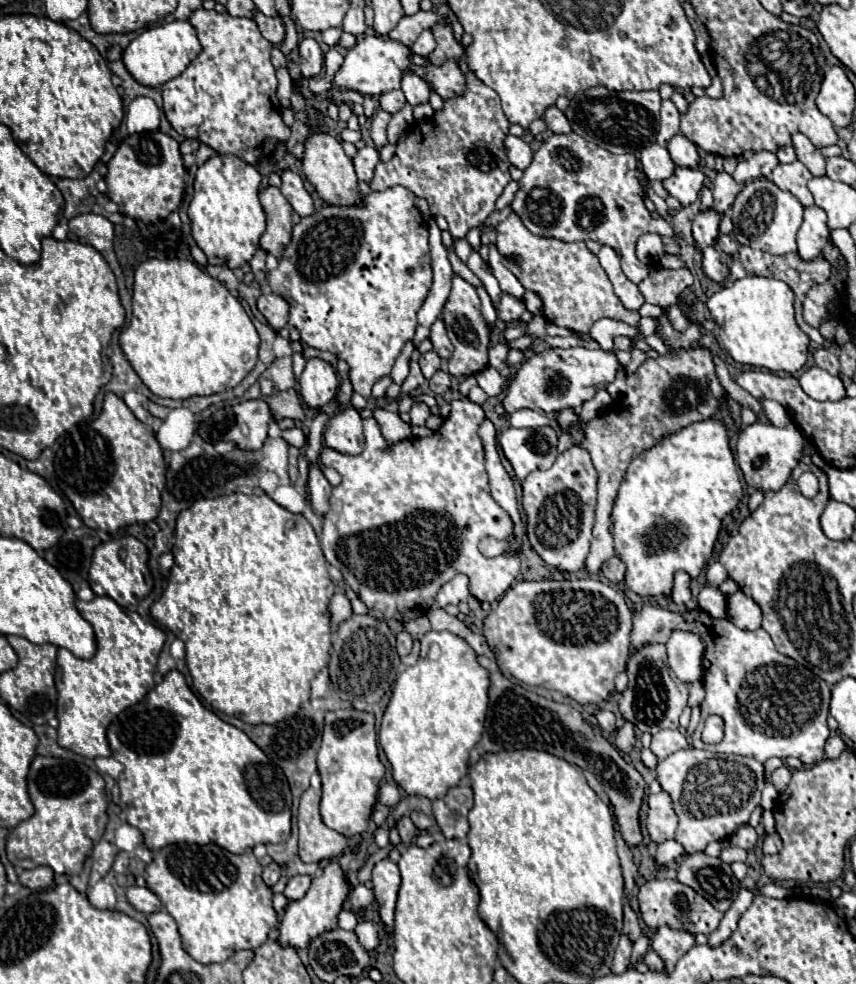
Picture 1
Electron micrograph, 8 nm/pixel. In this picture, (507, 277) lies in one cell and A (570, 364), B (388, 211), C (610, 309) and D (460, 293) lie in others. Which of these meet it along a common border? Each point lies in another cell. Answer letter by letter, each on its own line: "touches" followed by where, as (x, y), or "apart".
A: apart
B: apart
C: touches (508, 268)
D: apart

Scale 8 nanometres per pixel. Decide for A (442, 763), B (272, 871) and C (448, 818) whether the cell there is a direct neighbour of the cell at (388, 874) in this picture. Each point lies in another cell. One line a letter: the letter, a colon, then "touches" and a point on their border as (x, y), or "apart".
A: apart
B: apart
C: apart

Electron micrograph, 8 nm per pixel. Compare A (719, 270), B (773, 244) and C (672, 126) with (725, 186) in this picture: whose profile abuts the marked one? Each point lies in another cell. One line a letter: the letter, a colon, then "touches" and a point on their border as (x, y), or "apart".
A: apart
B: touches (735, 198)
C: apart

